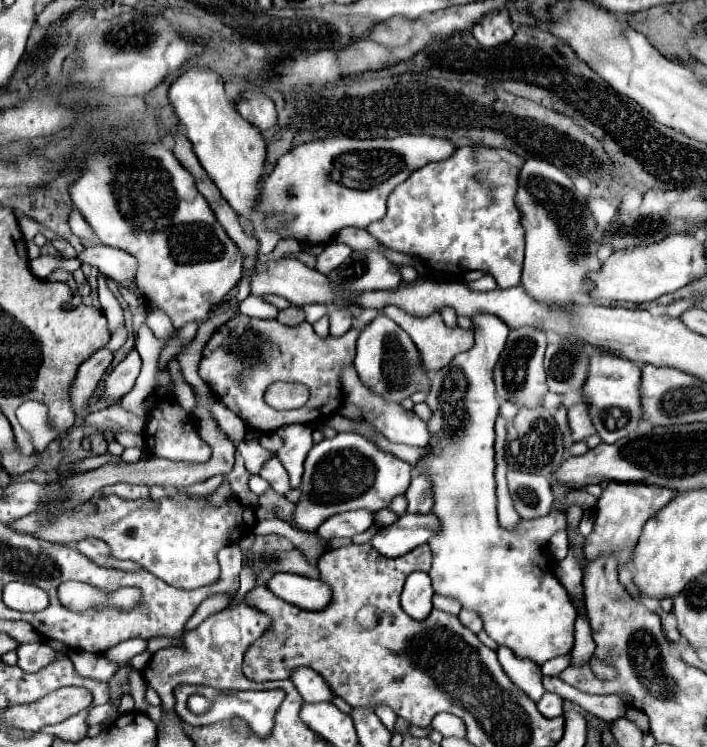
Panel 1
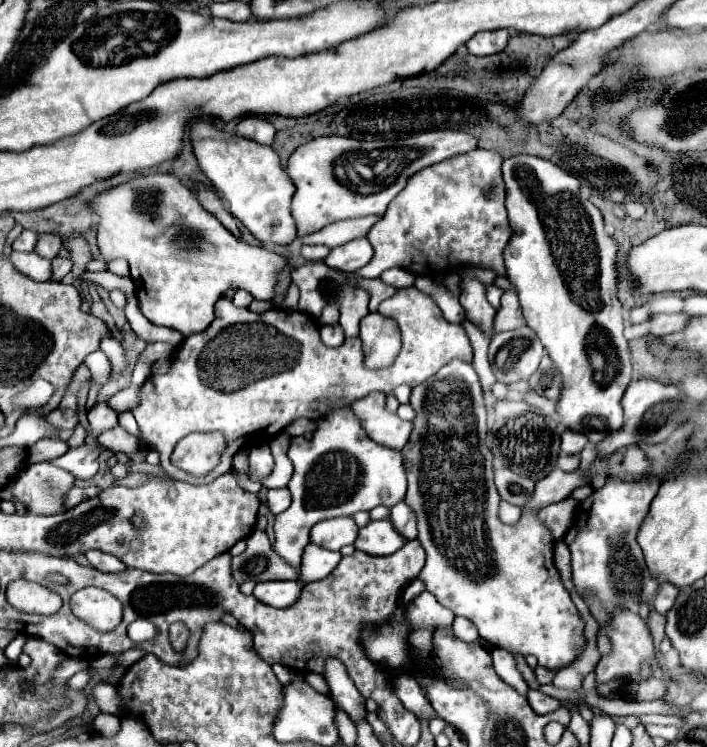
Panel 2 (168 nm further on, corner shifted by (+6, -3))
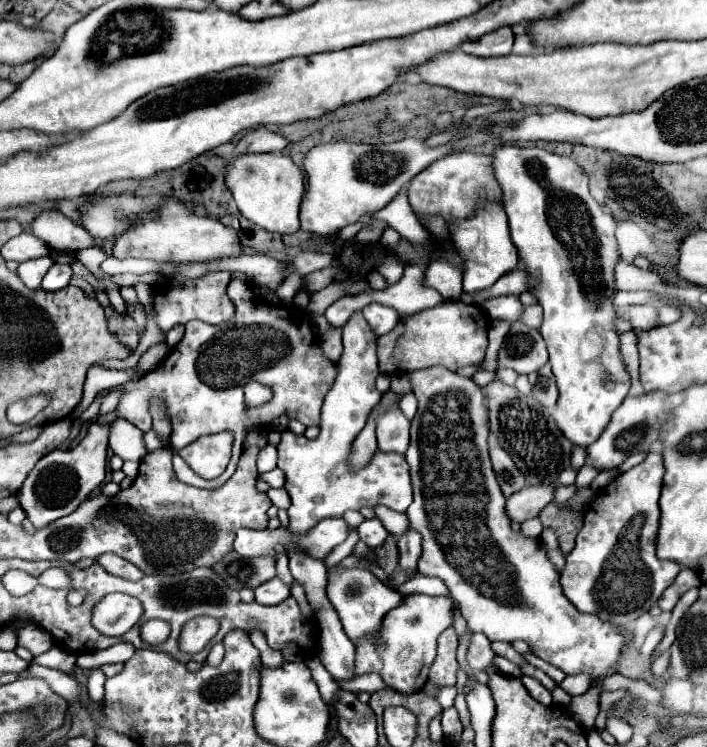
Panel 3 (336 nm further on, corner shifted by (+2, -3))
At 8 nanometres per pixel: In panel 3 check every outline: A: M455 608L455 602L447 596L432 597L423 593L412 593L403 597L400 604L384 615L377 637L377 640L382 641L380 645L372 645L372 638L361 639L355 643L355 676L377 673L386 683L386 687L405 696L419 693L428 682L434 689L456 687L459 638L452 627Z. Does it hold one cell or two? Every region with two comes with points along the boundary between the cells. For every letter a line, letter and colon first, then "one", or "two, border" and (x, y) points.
A: two, border (451, 626), (436, 639), (436, 653), (428, 670), (428, 681)

